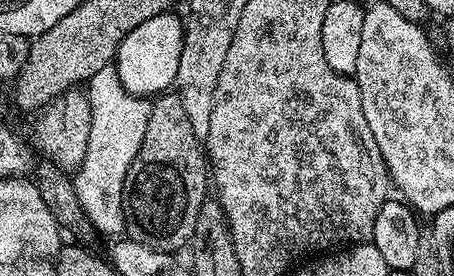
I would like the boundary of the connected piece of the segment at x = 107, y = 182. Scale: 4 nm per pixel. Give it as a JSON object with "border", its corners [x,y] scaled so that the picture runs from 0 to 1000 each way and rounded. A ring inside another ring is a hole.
{"border":[[[251,239],[231,250],[214,250],[205,279],[187,304],[187,341],[200,384],[203,438],[196,467],[194,536],[187,540],[185,583],[163,623],[161,659],[170,728],[178,728],[183,768],[192,775],[203,826],[227,851],[262,859],[273,848],[275,812],[271,804],[271,688],[275,685],[275,641],[311,540],[311,518],[319,500],[322,453],[328,446],[333,384],[322,355],[304,344],[286,344],[267,308],[267,279]]]}

